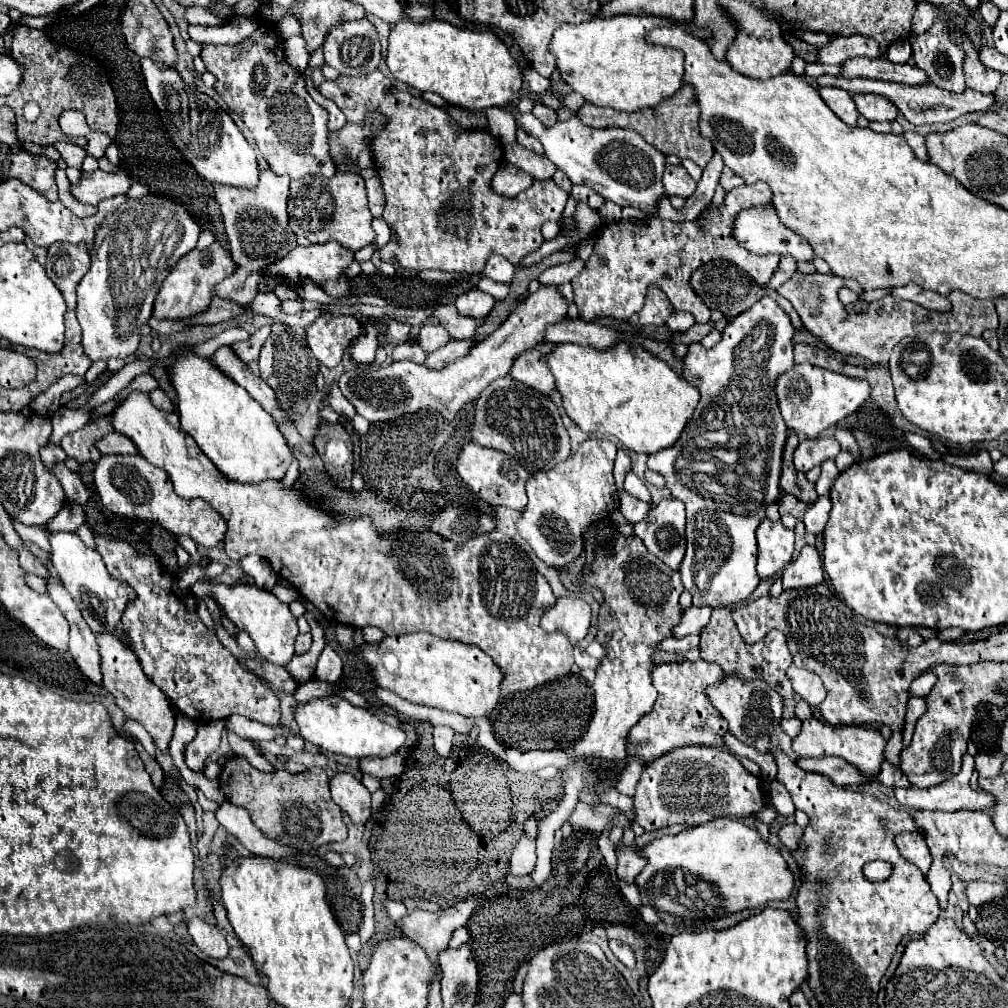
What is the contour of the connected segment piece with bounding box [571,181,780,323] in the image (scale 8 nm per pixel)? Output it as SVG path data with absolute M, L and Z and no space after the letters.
M758 181L726 193L720 209L710 209L712 223L704 223L704 227L698 221L672 223L656 217L640 221L622 219L604 225L594 237L594 251L585 262L583 272L571 281L574 303L580 311L580 319L594 321L596 317L612 317L618 321L628 321L630 315L642 309L648 287L658 285L676 311L692 313L696 317L696 323L708 323L710 309L704 305L704 301L700 301L700 297L696 297L696 293L692 293L692 287L688 285L692 269L698 269L712 259L726 259L742 267L754 281L768 283L780 263L780 257L754 255L746 251L738 241L730 237L730 227L734 215L740 209L770 201L772 193L768 185Z

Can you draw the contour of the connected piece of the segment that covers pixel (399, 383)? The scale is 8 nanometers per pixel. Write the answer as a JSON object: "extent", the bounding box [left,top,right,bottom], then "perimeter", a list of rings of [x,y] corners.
{"extent":[338,285,568,423],"perimeter":[[[544,285],[536,293],[528,295],[526,301],[518,303],[510,317],[492,335],[480,341],[468,355],[456,359],[454,363],[448,363],[442,369],[430,369],[412,361],[396,361],[378,369],[354,367],[340,377],[338,387],[342,395],[356,407],[358,415],[366,417],[370,423],[390,421],[418,411],[432,411],[446,423],[450,423],[466,403],[472,403],[476,401],[476,397],[480,397],[482,389],[488,383],[508,375],[512,361],[518,355],[538,347],[544,341],[546,327],[564,319],[566,311],[568,305],[558,293],[558,287]]]}

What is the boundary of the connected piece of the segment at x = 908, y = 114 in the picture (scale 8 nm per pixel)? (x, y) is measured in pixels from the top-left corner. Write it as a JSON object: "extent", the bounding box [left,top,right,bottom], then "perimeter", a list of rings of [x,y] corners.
{"extent":[810,75,994,125],"perimeter":[[[822,75],[822,77],[816,77],[816,79],[810,79],[814,81],[814,85],[830,85],[830,87],[840,87],[840,89],[846,89],[850,93],[876,93],[876,95],[884,95],[886,99],[890,99],[898,111],[912,123],[912,125],[928,125],[928,123],[948,123],[960,115],[966,115],[966,113],[978,113],[978,111],[986,111],[990,109],[990,105],[994,103],[994,97],[992,95],[982,95],[982,93],[976,93],[972,89],[966,89],[964,93],[950,93],[950,91],[944,91],[932,83],[924,83],[924,85],[896,85],[896,83],[888,83],[888,81],[872,81],[872,79],[854,79],[854,81],[848,81],[844,77],[834,77],[834,75]]]}

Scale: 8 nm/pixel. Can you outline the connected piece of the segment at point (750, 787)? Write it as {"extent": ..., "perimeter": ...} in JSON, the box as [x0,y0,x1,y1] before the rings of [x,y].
{"extent":[634,745,764,831],"perimeter":[[[684,745],[654,759],[646,765],[634,795],[636,823],[646,831],[678,823],[702,825],[724,815],[746,817],[760,813],[764,803],[760,777],[748,773],[732,753],[706,745]]]}

